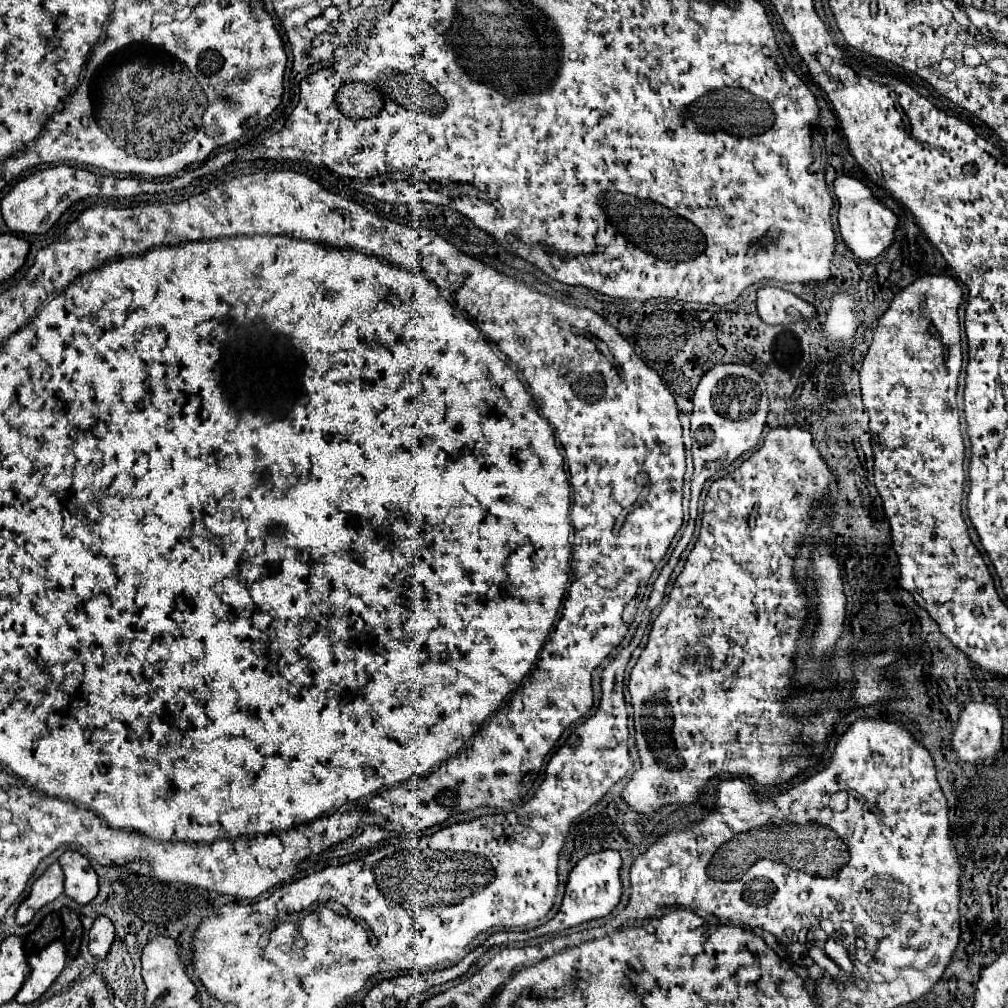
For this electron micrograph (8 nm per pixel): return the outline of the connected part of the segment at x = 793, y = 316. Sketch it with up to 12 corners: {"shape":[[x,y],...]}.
{"shape":[[779,287],[759,289],[759,317],[771,325],[811,319],[813,305]]}

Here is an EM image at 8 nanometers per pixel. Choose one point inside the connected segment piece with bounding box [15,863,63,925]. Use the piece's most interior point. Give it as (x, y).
(49, 886)

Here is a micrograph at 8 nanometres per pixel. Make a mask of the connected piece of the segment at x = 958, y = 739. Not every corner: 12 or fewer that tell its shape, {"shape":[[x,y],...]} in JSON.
{"shape":[[969,703],[953,731],[959,761],[1001,749],[995,705]]}

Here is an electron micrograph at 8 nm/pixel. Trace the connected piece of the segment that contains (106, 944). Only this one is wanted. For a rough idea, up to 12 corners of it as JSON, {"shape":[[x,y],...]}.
{"shape":[[97,917],[89,933],[89,953],[107,957],[113,923]]}

